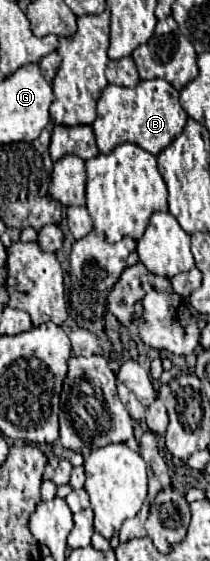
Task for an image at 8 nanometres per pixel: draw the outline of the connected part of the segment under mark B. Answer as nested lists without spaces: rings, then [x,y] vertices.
[[[166,79],[140,81],[136,87],[106,85],[98,99],[98,117],[92,123],[100,153],[110,153],[120,143],[136,143],[152,155],[158,155],[186,125],[186,111],[180,107],[178,91]]]

